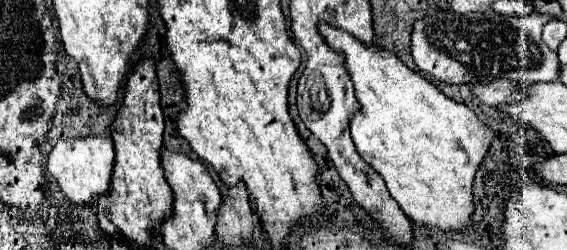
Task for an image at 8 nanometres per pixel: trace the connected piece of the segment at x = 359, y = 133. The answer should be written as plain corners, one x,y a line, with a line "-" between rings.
324,22
318,24
318,32
332,50
342,52
344,66
360,102
360,110
350,118
350,132
358,154
384,178
390,196
412,222
436,226
440,230
460,230
474,212
472,182
490,148
494,132
474,114
472,108
450,100
430,80
402,64
392,52
376,46
364,46
350,32

